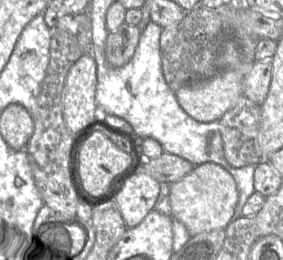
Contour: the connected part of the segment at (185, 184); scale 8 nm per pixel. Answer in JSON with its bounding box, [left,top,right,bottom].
[170,162,238,236]

